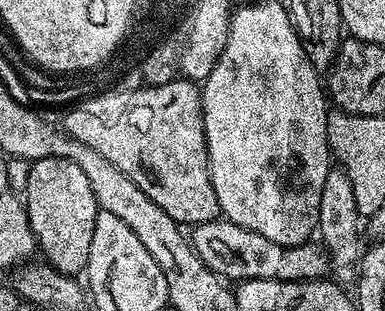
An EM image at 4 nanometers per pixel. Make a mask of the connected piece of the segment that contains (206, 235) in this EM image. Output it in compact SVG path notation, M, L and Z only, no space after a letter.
M222 217L197 224L190 231L189 241L195 250L195 255L208 268L220 278L235 284L245 280L306 282L322 279L329 270L327 251L318 241L308 240L302 242L300 246L273 244L273 240L265 240L261 232L241 228L241 224L233 224Z

